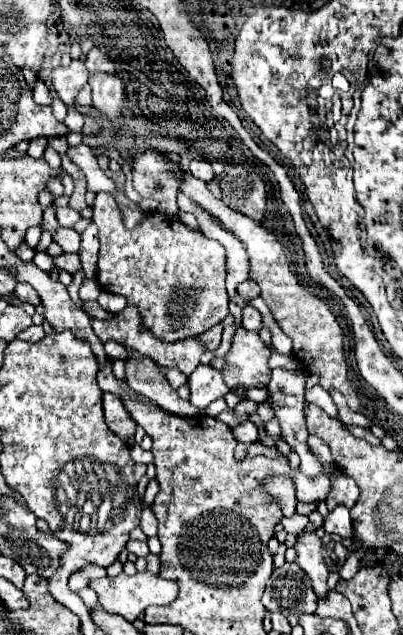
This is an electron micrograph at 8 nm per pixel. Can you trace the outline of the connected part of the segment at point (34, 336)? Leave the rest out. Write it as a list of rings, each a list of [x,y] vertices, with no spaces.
[[[29,326],[27,330],[23,330],[17,338],[21,338],[21,340],[27,340],[27,342],[37,342],[37,340],[41,340],[45,336],[45,332],[43,332],[43,326]]]

